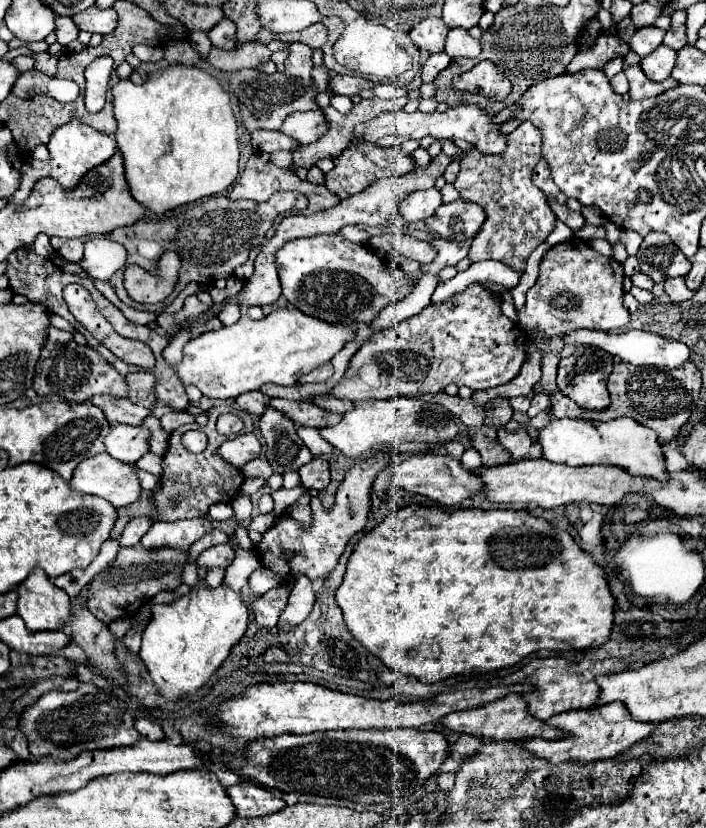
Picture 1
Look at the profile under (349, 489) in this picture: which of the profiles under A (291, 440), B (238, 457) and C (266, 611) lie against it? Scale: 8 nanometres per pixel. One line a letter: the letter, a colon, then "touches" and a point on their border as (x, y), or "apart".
A: apart
B: apart
C: touches (288, 579)

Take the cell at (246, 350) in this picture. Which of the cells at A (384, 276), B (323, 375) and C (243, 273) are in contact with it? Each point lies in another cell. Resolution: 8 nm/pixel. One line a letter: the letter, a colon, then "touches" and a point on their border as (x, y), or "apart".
A: touches (324, 320)
B: touches (313, 369)
C: apart

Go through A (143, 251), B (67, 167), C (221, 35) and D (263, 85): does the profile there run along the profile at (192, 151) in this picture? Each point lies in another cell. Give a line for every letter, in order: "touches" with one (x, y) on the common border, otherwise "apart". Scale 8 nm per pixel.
A: touches (189, 203)
B: touches (116, 142)
C: apart
D: touches (228, 90)

